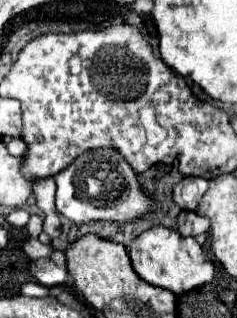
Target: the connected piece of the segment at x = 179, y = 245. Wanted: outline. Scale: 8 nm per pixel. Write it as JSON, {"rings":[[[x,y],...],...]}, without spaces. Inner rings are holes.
{"rings":[[[152,226],[144,230],[128,248],[132,266],[136,274],[152,286],[166,288],[174,294],[190,292],[192,288],[210,284],[214,278],[214,264],[204,254],[202,246],[194,238],[182,236],[178,230],[170,230],[166,226]]]}

